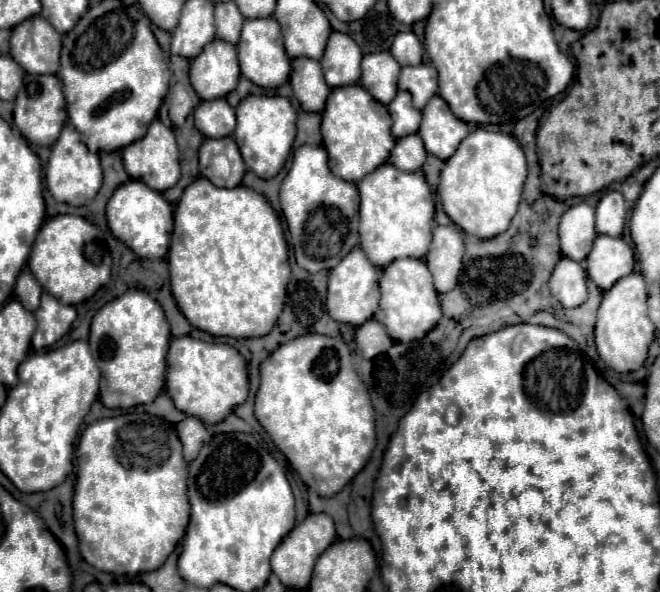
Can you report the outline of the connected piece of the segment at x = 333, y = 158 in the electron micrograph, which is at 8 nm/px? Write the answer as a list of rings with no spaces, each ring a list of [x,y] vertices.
[[[360,84],[332,90],[322,114],[322,138],[330,158],[330,170],[346,182],[358,182],[378,166],[382,166],[394,146],[390,134],[392,118],[384,104],[376,102]]]

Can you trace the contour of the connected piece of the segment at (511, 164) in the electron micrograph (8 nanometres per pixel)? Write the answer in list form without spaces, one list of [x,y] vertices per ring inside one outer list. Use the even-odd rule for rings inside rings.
[[[476,128],[460,142],[456,154],[448,158],[440,174],[438,196],[444,212],[458,228],[480,240],[488,240],[510,226],[520,204],[524,180],[526,156],[516,138]]]

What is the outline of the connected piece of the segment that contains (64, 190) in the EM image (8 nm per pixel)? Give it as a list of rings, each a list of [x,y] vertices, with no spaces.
[[[66,124],[56,146],[52,146],[52,154],[48,160],[48,170],[46,170],[46,186],[50,190],[50,194],[64,204],[70,206],[84,206],[86,202],[90,202],[102,184],[102,168],[100,168],[100,160],[96,154],[92,154],[84,142],[80,132]]]

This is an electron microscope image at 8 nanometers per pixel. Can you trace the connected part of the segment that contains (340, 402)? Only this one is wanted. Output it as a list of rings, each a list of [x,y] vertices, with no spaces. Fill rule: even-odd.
[[[306,334],[278,346],[270,358],[260,366],[260,388],[256,394],[254,414],[264,430],[270,434],[278,450],[288,458],[292,468],[300,474],[310,490],[318,490],[318,496],[332,498],[338,494],[368,462],[376,444],[374,432],[374,408],[370,404],[368,390],[356,374],[350,358],[350,350],[344,342],[322,334]]]

